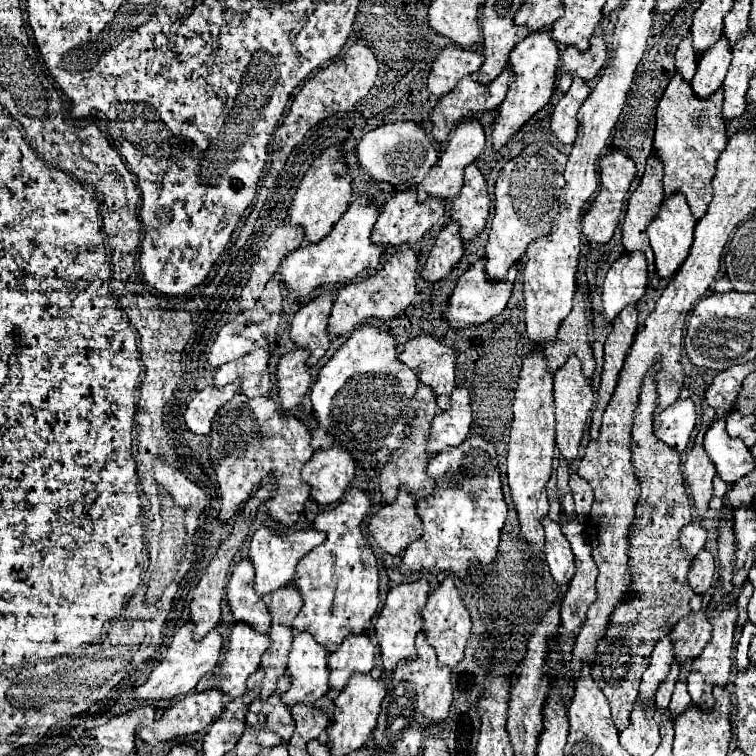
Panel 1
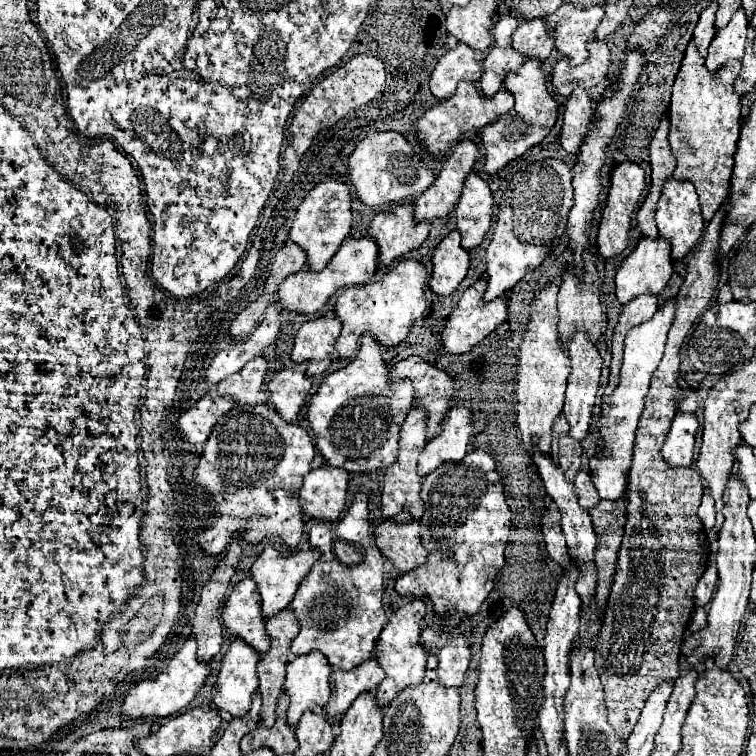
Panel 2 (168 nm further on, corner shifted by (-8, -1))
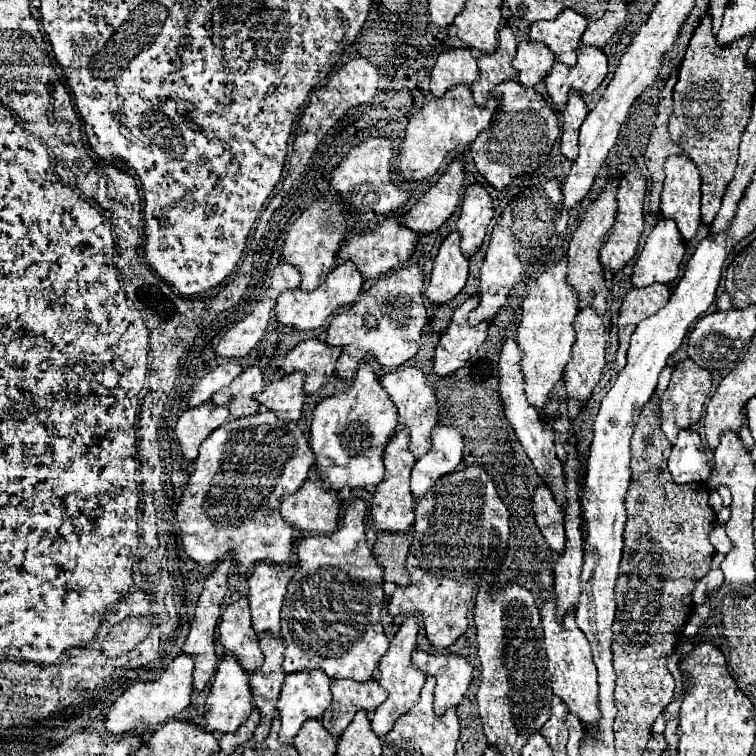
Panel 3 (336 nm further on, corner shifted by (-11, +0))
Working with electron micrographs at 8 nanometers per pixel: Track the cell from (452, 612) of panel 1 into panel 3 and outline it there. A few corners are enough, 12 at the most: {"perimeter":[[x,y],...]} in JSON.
{"perimeter":[[417,649],[413,663],[437,679],[435,709],[459,705],[473,667],[461,655]]}

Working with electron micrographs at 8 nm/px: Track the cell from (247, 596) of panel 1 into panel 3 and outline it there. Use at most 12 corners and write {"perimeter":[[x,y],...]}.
{"perimeter":[[247,597],[225,609],[219,641],[249,673],[263,665]]}

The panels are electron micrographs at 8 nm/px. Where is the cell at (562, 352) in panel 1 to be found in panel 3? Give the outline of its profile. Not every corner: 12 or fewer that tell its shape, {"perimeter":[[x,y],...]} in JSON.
{"perimeter":[[617,179],[585,211],[569,243],[567,285],[579,309],[605,313],[599,251],[615,221]]}

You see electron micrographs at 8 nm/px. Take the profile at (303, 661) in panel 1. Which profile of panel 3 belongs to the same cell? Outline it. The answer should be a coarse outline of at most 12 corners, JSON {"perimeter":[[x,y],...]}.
{"perimeter":[[321,669],[285,677],[277,701],[279,743],[291,743],[307,719],[331,703]]}

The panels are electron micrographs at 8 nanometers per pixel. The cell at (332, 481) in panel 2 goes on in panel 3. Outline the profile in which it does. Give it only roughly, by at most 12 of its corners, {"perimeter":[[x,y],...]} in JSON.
{"perimeter":[[321,479],[283,501],[281,517],[307,533],[333,533],[341,501]]}

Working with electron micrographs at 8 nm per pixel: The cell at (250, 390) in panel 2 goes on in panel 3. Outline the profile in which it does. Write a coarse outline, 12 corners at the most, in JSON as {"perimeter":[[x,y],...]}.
{"perimeter":[[247,367],[213,395],[231,417],[255,415],[263,391],[261,367]]}

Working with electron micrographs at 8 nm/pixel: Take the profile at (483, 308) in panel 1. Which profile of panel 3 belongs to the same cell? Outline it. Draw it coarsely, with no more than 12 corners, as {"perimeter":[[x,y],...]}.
{"perimeter":[[479,295],[455,309],[435,349],[435,373],[451,375],[487,337],[489,321],[469,325]]}

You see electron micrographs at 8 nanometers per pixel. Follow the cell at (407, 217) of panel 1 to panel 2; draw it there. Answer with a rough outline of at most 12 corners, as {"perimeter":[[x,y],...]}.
{"perimeter":[[394,204],[362,232],[378,266],[418,248],[430,232],[412,204]]}

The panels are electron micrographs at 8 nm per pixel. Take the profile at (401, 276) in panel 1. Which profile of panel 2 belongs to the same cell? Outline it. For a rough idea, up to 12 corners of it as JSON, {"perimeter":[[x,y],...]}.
{"perimeter":[[398,262],[346,288],[336,352],[352,360],[370,332],[394,348],[424,314],[426,268]]}

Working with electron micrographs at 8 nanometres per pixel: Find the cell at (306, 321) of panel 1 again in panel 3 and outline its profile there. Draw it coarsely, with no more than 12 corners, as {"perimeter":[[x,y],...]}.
{"perimeter":[[307,339],[287,353],[285,373],[305,371],[311,395],[335,373],[339,347]]}

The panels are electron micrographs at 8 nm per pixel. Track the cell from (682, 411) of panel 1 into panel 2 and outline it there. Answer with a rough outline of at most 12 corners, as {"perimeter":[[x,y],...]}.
{"perimeter":[[676,414],[662,454],[668,466],[694,464],[694,414]]}

